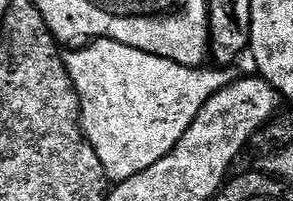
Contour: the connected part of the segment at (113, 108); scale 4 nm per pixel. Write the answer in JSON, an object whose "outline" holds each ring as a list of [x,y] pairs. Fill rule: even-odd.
{"outline":[[[94,39],[70,51],[73,52],[71,52],[70,55],[68,52],[68,54],[64,56],[65,68],[71,77],[71,81],[75,85],[77,96],[81,102],[81,128],[85,130],[85,136],[91,145],[91,149],[95,149],[99,161],[103,161],[105,174],[113,181],[130,179],[131,177],[135,177],[135,173],[143,173],[143,169],[151,169],[151,165],[155,165],[155,161],[167,157],[167,153],[171,153],[171,149],[175,149],[179,137],[183,137],[183,133],[187,133],[187,129],[191,129],[190,112],[187,113],[180,107],[181,99],[177,95],[197,95],[197,100],[195,101],[196,106],[202,107],[203,105],[207,105],[207,101],[211,101],[211,97],[215,97],[215,93],[219,93],[219,89],[223,89],[231,82],[230,76],[225,76],[224,73],[221,72],[224,70],[213,69],[217,71],[205,71],[206,69],[179,65],[170,59],[155,57],[151,53],[143,53],[143,49],[131,49],[131,45],[123,45],[114,39]]]}

